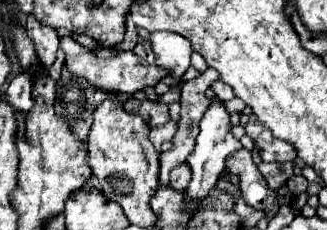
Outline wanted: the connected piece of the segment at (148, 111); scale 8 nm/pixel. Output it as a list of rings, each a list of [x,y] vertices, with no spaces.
[[[131,98],[131,100],[127,100],[125,102],[125,106],[123,106],[129,114],[139,114],[151,128],[155,128],[155,126],[163,126],[163,124],[167,124],[169,120],[171,120],[171,116],[169,116],[169,108],[167,108],[167,104],[163,104],[161,102],[161,106],[157,104],[157,102],[151,102],[151,100],[145,100],[145,102],[139,102],[139,100],[135,100],[135,98]]]

